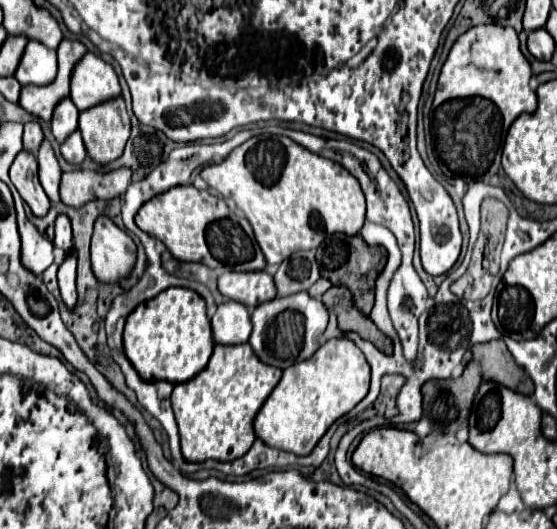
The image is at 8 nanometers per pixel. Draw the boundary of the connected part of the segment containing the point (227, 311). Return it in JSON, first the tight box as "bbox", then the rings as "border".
{"bbox":[212,301,252,345],"border":[[[226,301],[218,305],[212,317],[212,333],[214,341],[222,345],[246,343],[252,333],[250,311],[246,309],[246,305],[238,301]]]}

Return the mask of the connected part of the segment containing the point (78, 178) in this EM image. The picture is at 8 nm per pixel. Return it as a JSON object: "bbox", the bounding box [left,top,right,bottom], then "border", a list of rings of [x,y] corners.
{"bbox":[60,169,132,209],"border":[[[118,169],[106,175],[100,175],[94,171],[64,173],[60,183],[60,197],[66,205],[76,209],[96,199],[110,201],[126,193],[130,175],[132,173],[128,173],[128,169]]]}

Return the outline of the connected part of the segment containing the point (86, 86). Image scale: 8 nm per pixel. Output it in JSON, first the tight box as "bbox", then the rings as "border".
{"bbox":[70,53,120,111],"border":[[[86,53],[72,73],[70,99],[78,111],[86,111],[96,107],[96,103],[104,103],[116,97],[120,97],[120,83],[112,65],[104,63],[92,53]]]}

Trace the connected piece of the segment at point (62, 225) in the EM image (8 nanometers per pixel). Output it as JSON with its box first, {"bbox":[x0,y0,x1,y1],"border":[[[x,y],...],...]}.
{"bbox":[54,215,74,255],"border":[[[60,215],[56,219],[56,239],[54,245],[58,249],[62,249],[66,255],[72,251],[74,243],[72,243],[72,229],[70,229],[70,219],[66,219],[64,215]]]}

